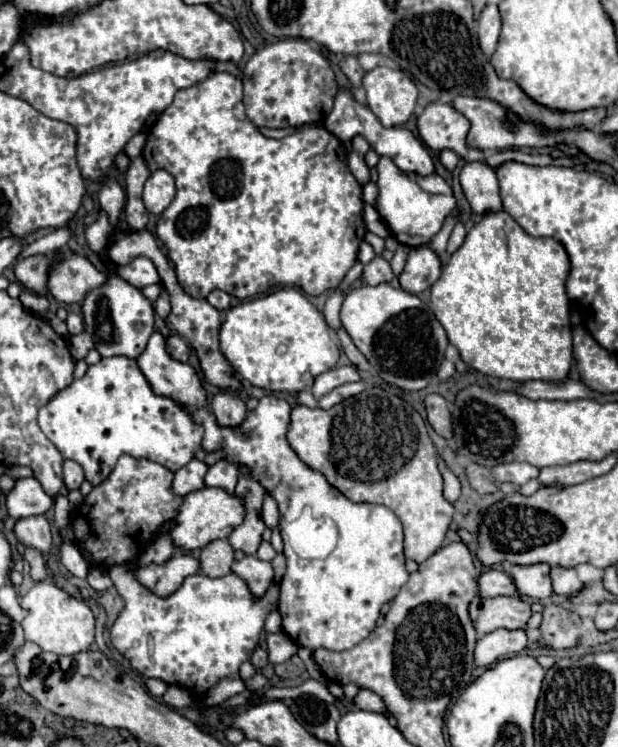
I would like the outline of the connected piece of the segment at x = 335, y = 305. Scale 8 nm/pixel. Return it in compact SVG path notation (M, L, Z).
M333 293L327 303L325 303L325 321L327 325L333 329L333 331L339 331L341 329L341 321L339 321L339 309L341 309L341 303L343 303L343 293Z

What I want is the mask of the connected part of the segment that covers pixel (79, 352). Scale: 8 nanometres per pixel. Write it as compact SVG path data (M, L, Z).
M81 333L81 335L73 335L71 339L71 355L79 361L79 359L85 359L85 355L89 353L89 349L93 349L93 339L89 333Z

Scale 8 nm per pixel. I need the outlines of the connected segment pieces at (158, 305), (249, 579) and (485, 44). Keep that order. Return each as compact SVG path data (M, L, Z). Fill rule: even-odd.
M163 291L161 295L159 295L159 299L155 301L155 311L157 311L157 315L161 317L161 319L167 319L167 315L169 315L169 311L171 311L171 305L169 305L169 295Z
M245 555L241 561L233 563L233 573L243 577L253 595L263 595L273 583L273 567L255 555Z
M487 5L479 17L479 45L487 57L491 57L491 53L497 47L499 31L501 31L501 17L497 5Z

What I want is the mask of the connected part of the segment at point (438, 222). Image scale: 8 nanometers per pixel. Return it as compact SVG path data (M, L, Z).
M389 157L379 159L377 171L379 171L377 211L389 225L391 235L401 245L407 245L407 247L419 247L419 245L429 243L429 239L443 227L445 219L457 207L451 187L439 175L419 177L419 175L403 173Z

